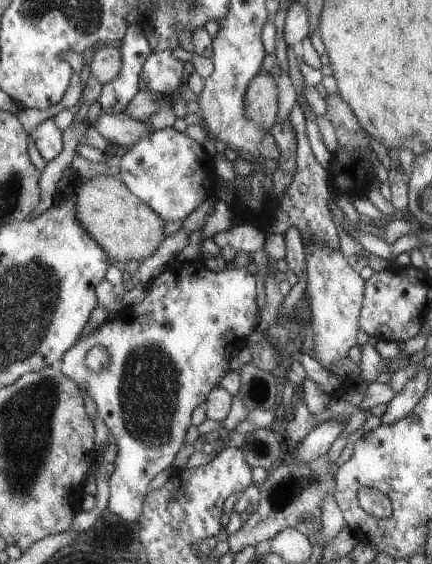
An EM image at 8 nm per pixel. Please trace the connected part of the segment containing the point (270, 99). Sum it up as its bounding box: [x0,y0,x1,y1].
[245,73,277,132]

